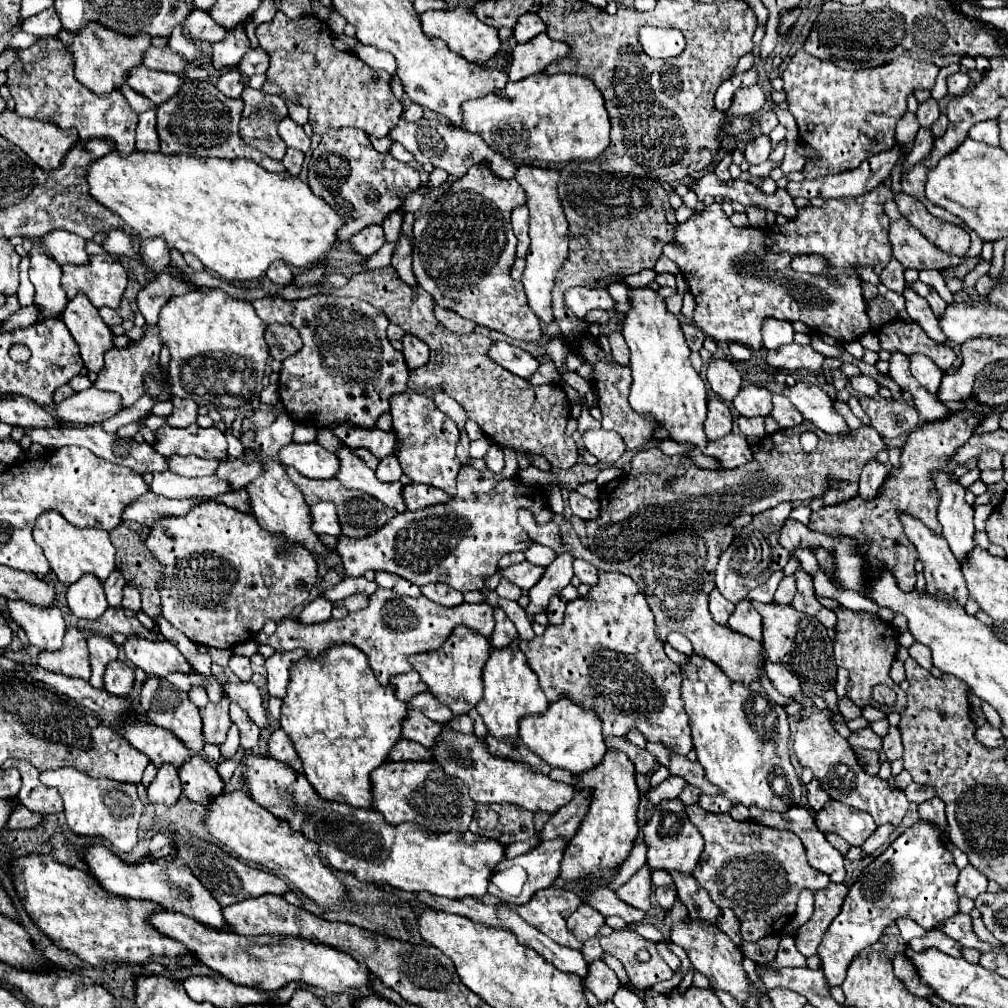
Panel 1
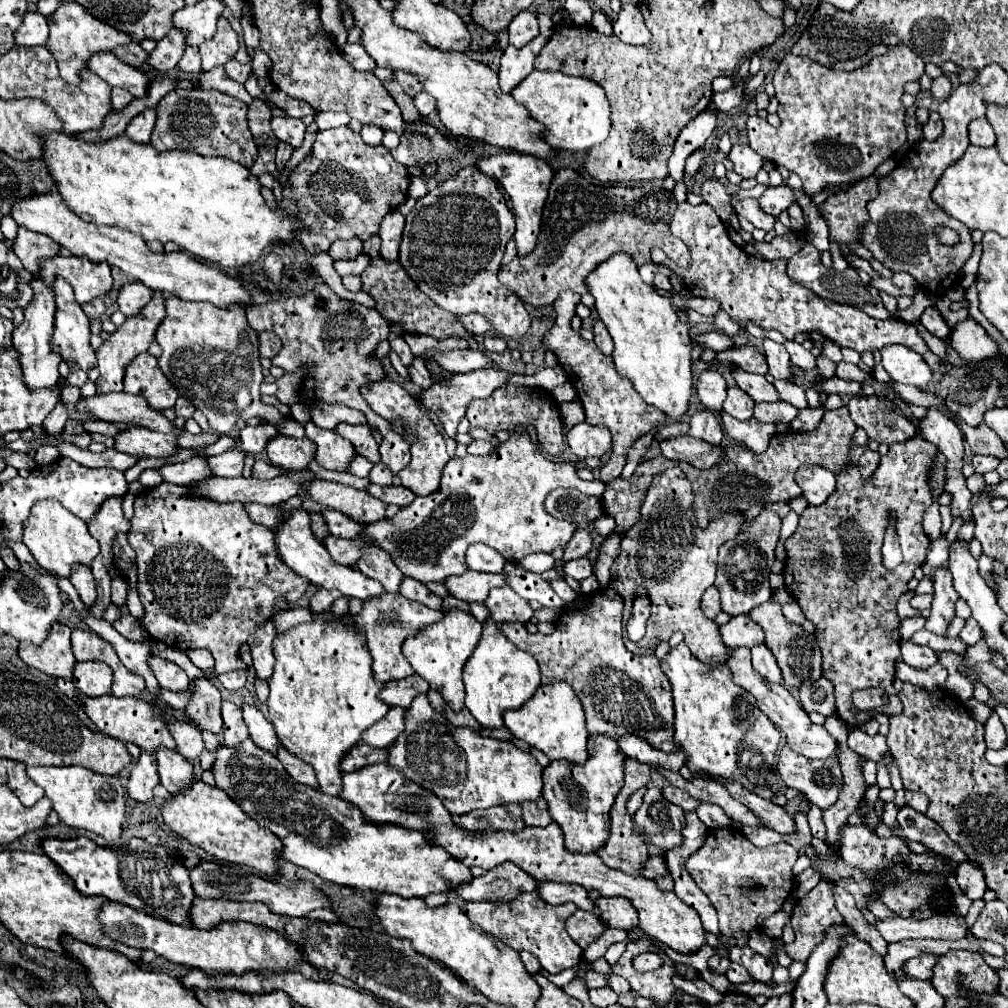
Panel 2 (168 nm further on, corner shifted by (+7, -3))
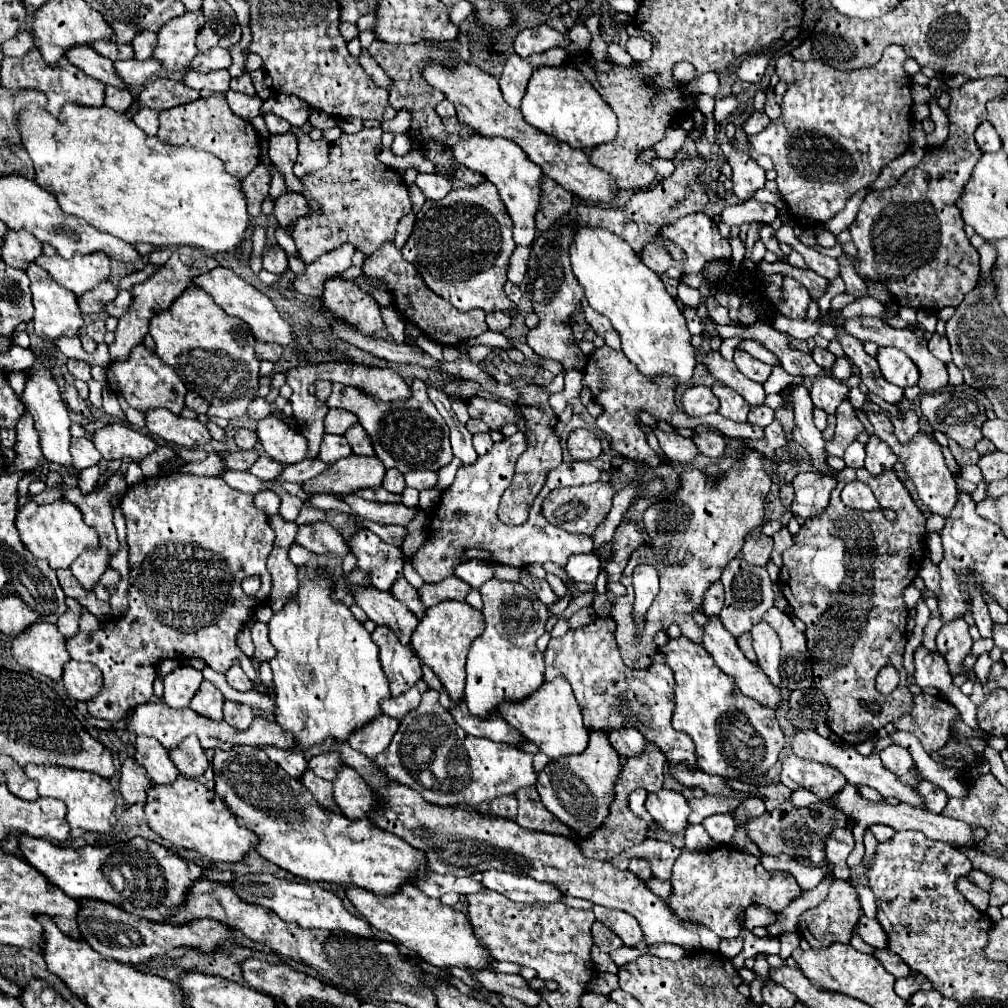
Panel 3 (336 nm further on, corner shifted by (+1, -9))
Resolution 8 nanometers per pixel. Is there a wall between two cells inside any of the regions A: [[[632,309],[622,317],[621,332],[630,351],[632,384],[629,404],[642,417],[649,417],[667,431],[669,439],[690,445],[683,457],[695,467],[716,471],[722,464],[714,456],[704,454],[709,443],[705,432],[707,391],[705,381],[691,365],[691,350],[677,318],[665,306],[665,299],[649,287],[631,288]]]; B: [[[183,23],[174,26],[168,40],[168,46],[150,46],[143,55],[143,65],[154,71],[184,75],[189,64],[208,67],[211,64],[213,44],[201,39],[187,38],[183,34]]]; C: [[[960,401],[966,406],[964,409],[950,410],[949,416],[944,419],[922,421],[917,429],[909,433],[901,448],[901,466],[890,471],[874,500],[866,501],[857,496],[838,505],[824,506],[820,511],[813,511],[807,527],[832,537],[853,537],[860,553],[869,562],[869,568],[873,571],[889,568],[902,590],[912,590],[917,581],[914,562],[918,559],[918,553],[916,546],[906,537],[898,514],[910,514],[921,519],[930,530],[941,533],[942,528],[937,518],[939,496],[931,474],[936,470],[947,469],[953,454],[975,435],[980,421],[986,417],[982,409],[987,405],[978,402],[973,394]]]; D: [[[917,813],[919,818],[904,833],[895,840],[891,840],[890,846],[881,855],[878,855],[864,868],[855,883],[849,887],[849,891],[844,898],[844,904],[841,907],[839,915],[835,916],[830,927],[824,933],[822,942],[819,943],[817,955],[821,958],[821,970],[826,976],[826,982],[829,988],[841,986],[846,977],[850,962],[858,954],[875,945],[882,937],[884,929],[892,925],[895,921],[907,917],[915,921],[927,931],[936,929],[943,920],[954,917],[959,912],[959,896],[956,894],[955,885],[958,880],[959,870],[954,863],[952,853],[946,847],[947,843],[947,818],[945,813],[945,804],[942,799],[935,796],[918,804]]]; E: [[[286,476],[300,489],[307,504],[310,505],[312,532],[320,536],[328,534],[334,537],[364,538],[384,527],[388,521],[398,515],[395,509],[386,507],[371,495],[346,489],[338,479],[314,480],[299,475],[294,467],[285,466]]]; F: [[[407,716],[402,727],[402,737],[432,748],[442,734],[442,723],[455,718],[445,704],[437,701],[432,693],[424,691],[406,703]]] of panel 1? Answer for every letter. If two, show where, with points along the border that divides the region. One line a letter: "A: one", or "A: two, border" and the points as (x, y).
A: one
B: two, border (168, 46), (184, 57), (189, 63)
C: one
D: two, border (919, 818), (929, 821), (945, 831)
E: two, border (310, 505), (322, 500), (329, 501), (334, 506), (339, 522), (340, 534)
F: two, border (407, 712), (417, 708), (427, 718), (440, 724)

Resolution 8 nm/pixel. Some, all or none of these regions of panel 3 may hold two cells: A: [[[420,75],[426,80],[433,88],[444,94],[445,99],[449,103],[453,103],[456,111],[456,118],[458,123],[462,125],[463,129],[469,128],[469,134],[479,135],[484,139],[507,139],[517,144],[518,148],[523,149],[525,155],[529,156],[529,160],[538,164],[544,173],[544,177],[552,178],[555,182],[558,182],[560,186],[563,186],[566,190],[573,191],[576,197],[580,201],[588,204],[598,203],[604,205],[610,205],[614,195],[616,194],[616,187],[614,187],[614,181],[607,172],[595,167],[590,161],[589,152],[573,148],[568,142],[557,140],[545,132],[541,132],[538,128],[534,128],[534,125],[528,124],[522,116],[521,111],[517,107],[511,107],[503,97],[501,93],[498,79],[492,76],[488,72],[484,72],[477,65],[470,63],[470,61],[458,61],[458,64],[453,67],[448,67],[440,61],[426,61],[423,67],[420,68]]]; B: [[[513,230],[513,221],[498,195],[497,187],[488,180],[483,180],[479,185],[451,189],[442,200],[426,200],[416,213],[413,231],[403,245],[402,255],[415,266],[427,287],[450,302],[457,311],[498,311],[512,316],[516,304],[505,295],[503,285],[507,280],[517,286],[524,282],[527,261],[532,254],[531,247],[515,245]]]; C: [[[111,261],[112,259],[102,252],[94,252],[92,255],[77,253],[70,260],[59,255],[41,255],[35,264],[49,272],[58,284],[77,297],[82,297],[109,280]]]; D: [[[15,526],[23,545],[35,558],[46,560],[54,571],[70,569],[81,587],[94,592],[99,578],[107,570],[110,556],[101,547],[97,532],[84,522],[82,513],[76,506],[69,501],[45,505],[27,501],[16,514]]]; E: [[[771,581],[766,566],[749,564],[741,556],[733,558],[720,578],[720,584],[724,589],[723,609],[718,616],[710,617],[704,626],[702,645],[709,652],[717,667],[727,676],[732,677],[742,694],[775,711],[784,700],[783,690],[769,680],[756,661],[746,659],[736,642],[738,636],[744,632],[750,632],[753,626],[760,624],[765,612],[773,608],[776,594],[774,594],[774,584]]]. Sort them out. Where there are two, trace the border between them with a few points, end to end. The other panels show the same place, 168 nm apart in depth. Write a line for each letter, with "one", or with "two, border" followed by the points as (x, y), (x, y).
A: one
B: two, border (516, 245), (510, 255), (506, 268), (505, 275), (508, 279)
C: one
D: two, border (99, 545), (94, 549), (84, 550), (70, 564), (70, 568)
E: two, border (718, 616), (722, 625), (736, 638)

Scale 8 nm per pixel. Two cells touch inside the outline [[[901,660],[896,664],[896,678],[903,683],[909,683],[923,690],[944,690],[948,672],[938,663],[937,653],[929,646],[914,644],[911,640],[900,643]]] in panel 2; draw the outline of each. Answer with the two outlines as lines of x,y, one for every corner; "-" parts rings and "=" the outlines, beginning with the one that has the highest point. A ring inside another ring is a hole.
911,640
900,643
901,660
908,666
918,669
928,669
938,663
937,653
929,646
914,644
=
902,660
896,664
896,678
903,683
909,683
923,690
944,690
948,672
943,665
937,663
928,669
918,669
908,666

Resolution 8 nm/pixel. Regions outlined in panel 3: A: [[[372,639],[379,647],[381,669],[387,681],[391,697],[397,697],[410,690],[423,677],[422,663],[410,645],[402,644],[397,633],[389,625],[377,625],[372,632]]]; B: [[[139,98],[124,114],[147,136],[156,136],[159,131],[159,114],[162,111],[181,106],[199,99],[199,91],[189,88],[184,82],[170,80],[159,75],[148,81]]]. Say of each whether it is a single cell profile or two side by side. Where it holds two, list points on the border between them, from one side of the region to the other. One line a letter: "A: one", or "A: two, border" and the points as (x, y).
A: one
B: two, border (160, 112), (143, 106), (132, 119)

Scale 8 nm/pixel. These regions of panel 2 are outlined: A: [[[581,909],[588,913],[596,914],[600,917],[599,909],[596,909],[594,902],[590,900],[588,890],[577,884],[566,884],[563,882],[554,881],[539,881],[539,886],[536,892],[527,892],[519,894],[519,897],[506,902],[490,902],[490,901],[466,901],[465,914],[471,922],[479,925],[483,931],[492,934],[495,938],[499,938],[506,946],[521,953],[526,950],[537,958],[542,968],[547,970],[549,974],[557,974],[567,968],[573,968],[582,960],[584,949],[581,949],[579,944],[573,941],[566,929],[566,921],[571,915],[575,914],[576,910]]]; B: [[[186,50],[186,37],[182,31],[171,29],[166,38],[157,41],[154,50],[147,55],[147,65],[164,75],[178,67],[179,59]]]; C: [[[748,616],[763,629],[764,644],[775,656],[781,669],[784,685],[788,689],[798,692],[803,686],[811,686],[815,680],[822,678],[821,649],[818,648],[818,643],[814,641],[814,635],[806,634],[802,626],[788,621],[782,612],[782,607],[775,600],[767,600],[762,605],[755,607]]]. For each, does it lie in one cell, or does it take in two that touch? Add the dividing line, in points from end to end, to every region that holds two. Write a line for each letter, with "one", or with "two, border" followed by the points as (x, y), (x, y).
A: two, border (535, 893), (548, 903), (558, 904), (570, 900), (578, 908)
B: one
C: one

